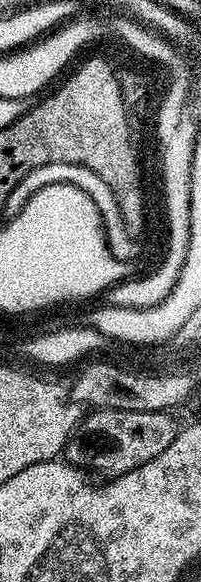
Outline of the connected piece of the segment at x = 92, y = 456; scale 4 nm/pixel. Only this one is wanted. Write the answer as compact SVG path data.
M91 409L78 423L77 433L74 437L66 441L65 461L77 466L79 470L93 472L95 475L102 474L98 476L103 479L116 479L121 474L127 474L136 468L140 468L140 464L148 464L148 460L160 456L160 452L164 452L164 448L168 448L168 444L172 444L172 440L176 440L180 426L179 423L174 423L174 416L173 413L161 410Z

